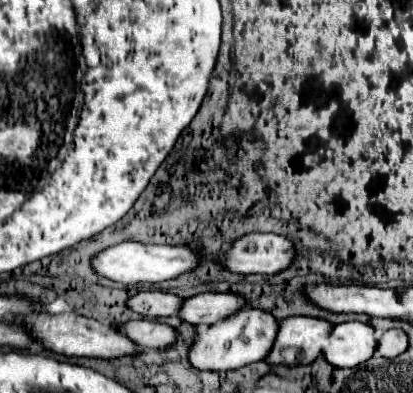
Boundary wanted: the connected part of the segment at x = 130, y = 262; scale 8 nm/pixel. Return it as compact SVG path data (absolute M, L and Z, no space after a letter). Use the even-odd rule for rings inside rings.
M123 241L119 245L107 247L91 257L91 267L97 275L107 277L111 281L123 283L123 285L137 285L137 283L161 283L173 277L179 277L181 273L191 271L197 265L199 257L193 247L187 245L145 245L137 241Z

